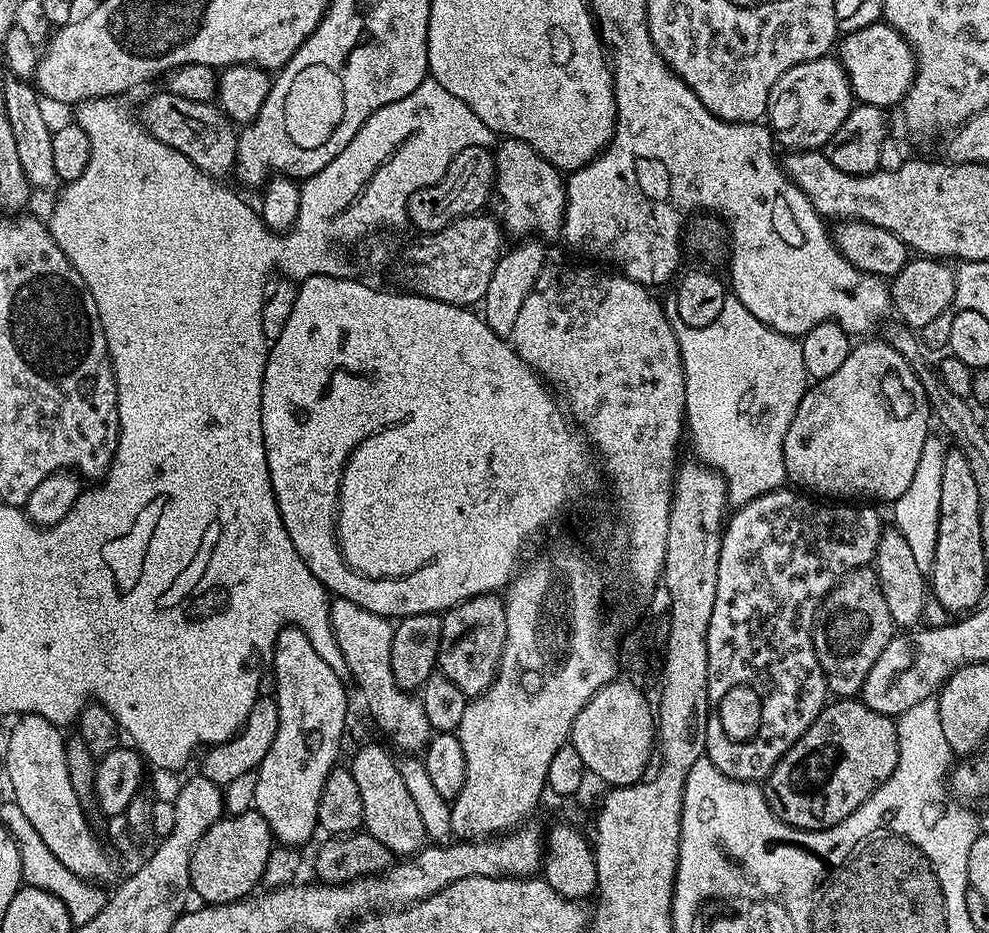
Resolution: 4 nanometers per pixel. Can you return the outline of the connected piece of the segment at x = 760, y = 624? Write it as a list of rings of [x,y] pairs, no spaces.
[[[785,486],[739,505],[733,511],[736,513],[727,517],[720,538],[714,614],[710,614],[710,630],[706,638],[708,684],[754,684],[754,688],[764,694],[764,724],[760,738],[752,742],[748,746],[748,754],[744,754],[744,750],[738,750],[736,742],[716,738],[722,732],[718,722],[711,722],[710,734],[714,738],[710,738],[710,744],[706,744],[704,751],[722,752],[706,754],[708,760],[714,762],[718,770],[722,770],[722,774],[749,782],[767,780],[780,757],[786,754],[786,750],[790,750],[792,743],[802,734],[806,734],[814,718],[818,718],[824,709],[830,693],[814,650],[812,626],[816,622],[820,601],[828,595],[837,580],[855,568],[869,567],[875,561],[880,535],[886,524],[885,521],[880,521],[879,514],[872,508],[875,507],[868,502],[829,502]]]

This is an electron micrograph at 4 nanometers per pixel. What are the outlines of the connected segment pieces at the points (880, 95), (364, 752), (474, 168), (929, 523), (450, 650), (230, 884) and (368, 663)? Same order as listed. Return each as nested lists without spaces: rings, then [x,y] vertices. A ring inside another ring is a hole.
[[[883,22],[866,26],[866,30],[847,33],[839,41],[838,59],[852,83],[853,97],[859,103],[885,110],[892,110],[895,104],[897,107],[903,101],[916,73],[916,56],[912,53],[912,47],[901,32]]]
[[[364,744],[353,754],[350,771],[362,793],[363,831],[378,838],[397,857],[408,858],[419,852],[426,840],[422,818],[414,807],[414,798],[410,798],[410,790],[402,783],[394,756],[380,744]]]
[[[470,146],[470,150],[462,150],[462,154],[450,162],[450,170],[446,170],[446,174],[442,174],[434,186],[426,186],[409,198],[408,220],[417,228],[417,233],[427,234],[442,230],[463,216],[477,215],[483,209],[480,207],[493,199],[495,182],[495,155],[482,146]]]
[[[936,434],[929,435],[922,446],[922,458],[918,458],[918,470],[914,470],[910,486],[906,486],[906,494],[902,494],[902,498],[894,502],[894,527],[902,534],[902,538],[906,538],[918,566],[925,570],[931,569],[934,546],[938,546],[938,505],[942,502],[942,462],[945,451],[946,444],[943,444]]]
[[[499,595],[475,596],[448,609],[442,616],[439,671],[469,698],[481,696],[492,685],[506,642],[506,610]]]
[[[248,810],[237,816],[225,815],[202,834],[190,858],[192,892],[200,895],[204,904],[229,904],[253,895],[263,881],[266,858],[270,858],[273,847],[270,826],[257,812]]]
[[[339,598],[333,599],[331,605],[334,636],[344,655],[348,672],[356,679],[356,684],[368,703],[368,712],[376,719],[377,726],[401,748],[401,753],[416,754],[427,748],[434,733],[424,704],[411,691],[398,686],[394,670],[390,666],[393,621]]]

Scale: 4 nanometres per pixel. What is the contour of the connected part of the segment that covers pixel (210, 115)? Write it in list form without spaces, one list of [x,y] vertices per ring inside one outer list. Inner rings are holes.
[[[160,90],[141,106],[138,123],[158,142],[190,158],[190,162],[194,162],[194,166],[208,176],[224,178],[227,172],[229,175],[236,167],[238,132],[232,120],[215,103],[190,102],[190,98],[178,98],[178,94]]]

